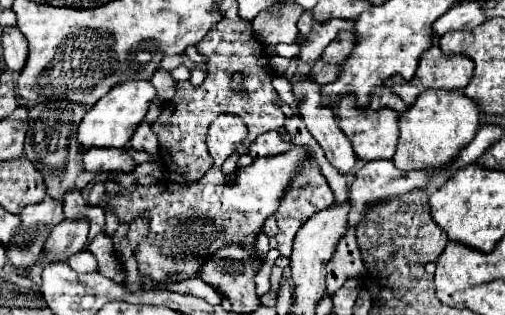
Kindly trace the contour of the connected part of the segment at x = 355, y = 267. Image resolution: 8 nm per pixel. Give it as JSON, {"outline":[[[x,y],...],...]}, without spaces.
{"outline":[[[348,230],[346,236],[340,240],[336,254],[328,262],[328,276],[326,276],[326,290],[334,294],[346,278],[350,276],[366,276],[366,264],[362,260],[362,252],[356,244],[354,230]]]}

